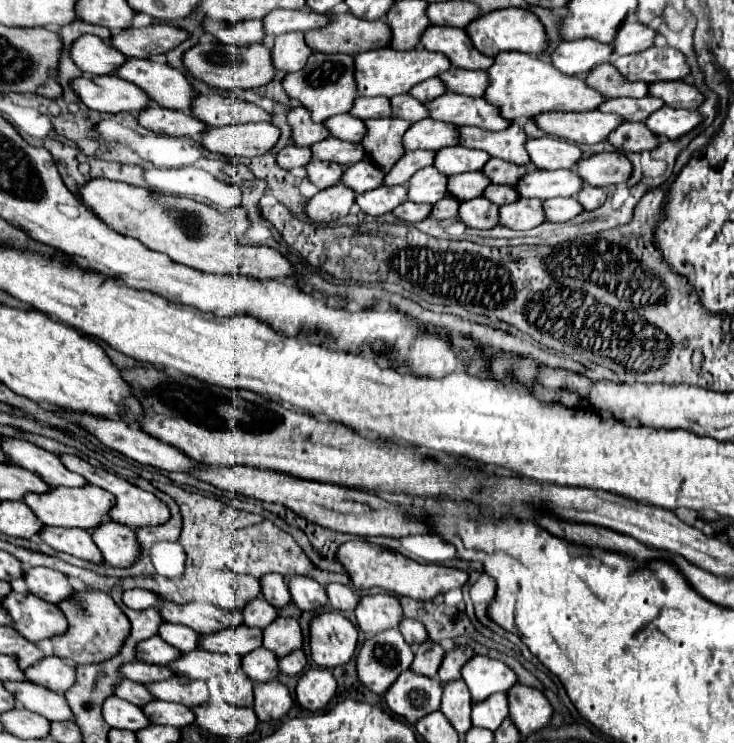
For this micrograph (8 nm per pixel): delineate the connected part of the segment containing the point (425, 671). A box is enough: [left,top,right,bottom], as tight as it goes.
[412,642,444,676]

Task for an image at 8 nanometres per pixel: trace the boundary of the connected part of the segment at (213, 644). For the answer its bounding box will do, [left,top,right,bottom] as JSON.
[198,624,262,656]

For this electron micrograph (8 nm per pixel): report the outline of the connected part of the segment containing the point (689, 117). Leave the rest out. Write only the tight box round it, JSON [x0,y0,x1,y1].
[646,106,702,140]

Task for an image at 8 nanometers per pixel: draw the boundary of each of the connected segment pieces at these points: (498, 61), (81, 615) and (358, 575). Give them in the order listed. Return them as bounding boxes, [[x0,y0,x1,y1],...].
[[484,52,604,122],[54,588,130,664],[338,540,468,600]]

